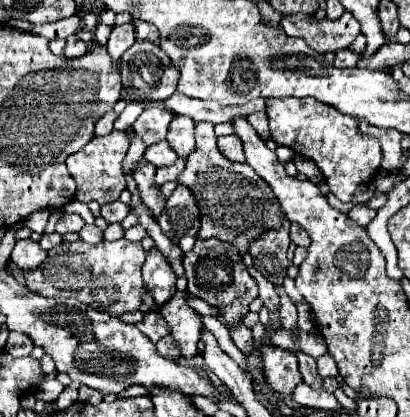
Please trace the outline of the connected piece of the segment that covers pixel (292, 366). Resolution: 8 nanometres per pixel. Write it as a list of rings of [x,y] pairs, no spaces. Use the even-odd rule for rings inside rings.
[[[261,345],[259,353],[263,359],[263,375],[265,375],[267,385],[275,393],[291,395],[293,389],[301,383],[297,357],[273,345]]]

